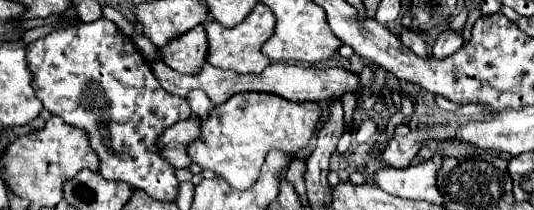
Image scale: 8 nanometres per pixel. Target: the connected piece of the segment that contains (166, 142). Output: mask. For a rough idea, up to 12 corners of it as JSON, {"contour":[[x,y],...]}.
{"contour":[[191,117],[159,135],[159,155],[175,169],[189,167],[187,143],[199,137]]}

